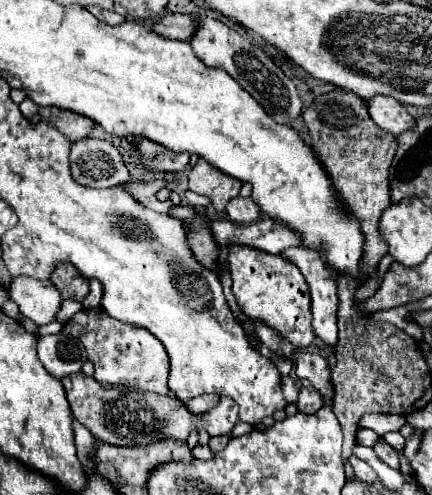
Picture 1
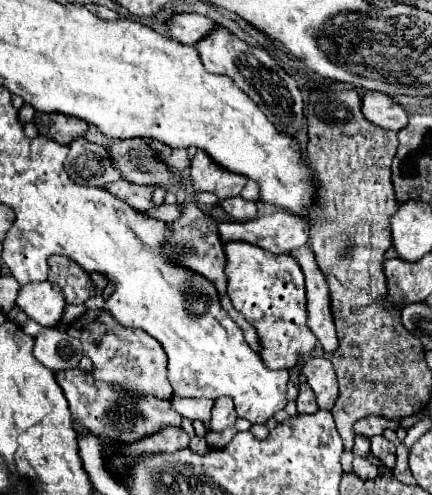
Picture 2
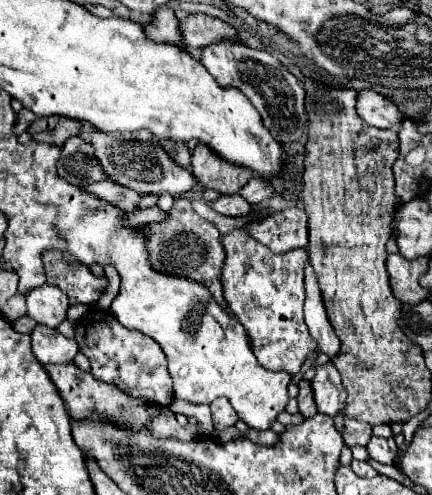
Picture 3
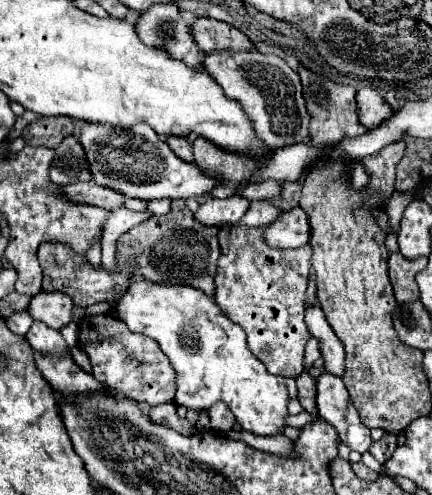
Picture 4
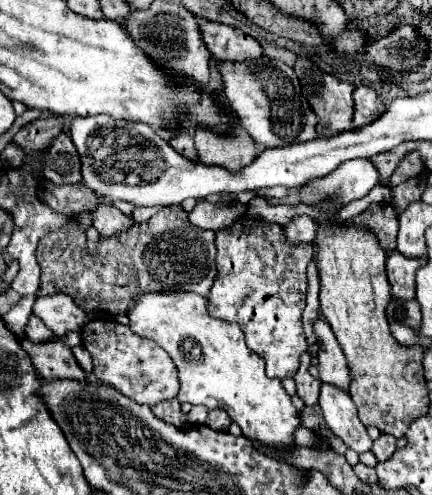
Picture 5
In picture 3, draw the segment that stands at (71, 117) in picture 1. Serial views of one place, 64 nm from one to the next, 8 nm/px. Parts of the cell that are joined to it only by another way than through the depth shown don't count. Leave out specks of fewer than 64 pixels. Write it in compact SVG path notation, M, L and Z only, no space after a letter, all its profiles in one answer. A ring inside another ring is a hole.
M40 116L30 124L28 132L36 142L62 146L70 136L78 136L82 132L82 122L66 116Z

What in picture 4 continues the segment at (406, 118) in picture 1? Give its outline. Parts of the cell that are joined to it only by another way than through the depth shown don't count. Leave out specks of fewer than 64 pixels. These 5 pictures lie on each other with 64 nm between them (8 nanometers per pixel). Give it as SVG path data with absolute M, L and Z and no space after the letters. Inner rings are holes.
M362 86L356 92L356 102L358 102L360 122L370 130L380 126L384 120L388 120L394 114L392 106L386 100L382 100L382 96L370 86Z

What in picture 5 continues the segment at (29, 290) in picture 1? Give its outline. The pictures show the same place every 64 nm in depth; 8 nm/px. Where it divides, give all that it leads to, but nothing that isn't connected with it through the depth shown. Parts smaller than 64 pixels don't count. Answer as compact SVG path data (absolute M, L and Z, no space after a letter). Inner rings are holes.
M56 294L56 296L38 296L32 308L32 314L38 316L58 338L64 338L72 330L80 330L88 316L80 310L70 296Z

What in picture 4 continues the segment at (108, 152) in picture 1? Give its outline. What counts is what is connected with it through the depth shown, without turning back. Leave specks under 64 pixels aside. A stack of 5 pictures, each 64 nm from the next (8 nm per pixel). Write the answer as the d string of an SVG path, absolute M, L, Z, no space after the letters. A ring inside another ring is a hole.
M76 136L64 138L62 144L56 148L56 156L50 166L50 176L56 184L76 184L92 180L84 146Z

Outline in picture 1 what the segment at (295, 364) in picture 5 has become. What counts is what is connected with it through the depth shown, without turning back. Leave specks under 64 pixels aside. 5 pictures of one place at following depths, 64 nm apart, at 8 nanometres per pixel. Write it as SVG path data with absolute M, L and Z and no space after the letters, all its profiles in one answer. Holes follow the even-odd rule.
M228 246L228 268L232 274L232 292L250 320L262 320L276 328L296 348L310 346L316 338L312 328L312 310L308 284L292 262L260 252L250 246Z

